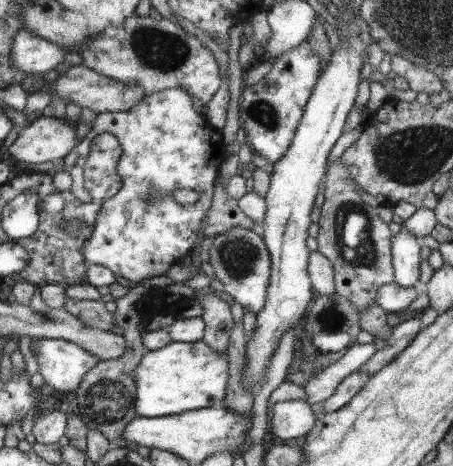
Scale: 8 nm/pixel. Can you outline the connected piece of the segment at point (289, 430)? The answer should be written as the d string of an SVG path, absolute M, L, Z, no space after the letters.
M304 400L279 401L268 413L269 438L297 438L305 436L315 424L313 407Z

